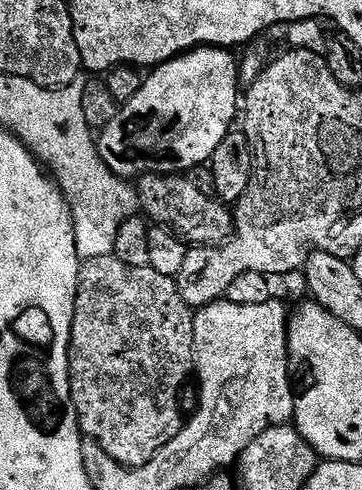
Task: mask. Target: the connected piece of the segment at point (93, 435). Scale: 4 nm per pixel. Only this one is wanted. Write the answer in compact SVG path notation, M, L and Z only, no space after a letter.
M103 255L100 259L82 261L78 270L78 290L76 291L76 303L74 304L74 318L72 319L72 331L70 332L70 398L74 404L74 410L78 416L78 425L83 434L89 440L98 441L116 463L126 466L127 469L139 469L144 467L165 447L177 433L182 430L184 416L178 410L178 396L182 393L182 384L191 380L192 370L196 365L194 355L194 314L178 290L178 282L168 275L160 275L160 271L151 269L149 265L144 267L128 267L119 257Z

